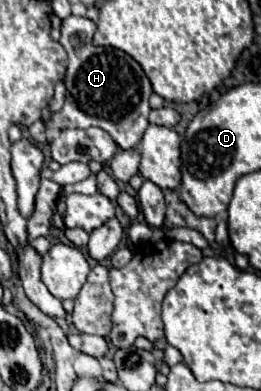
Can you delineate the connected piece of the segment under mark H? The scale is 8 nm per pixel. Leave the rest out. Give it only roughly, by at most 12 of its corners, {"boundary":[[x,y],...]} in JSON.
{"boundary":[[68,16],[66,102],[48,128],[106,130],[134,148],[148,128],[142,66],[92,44]]}

